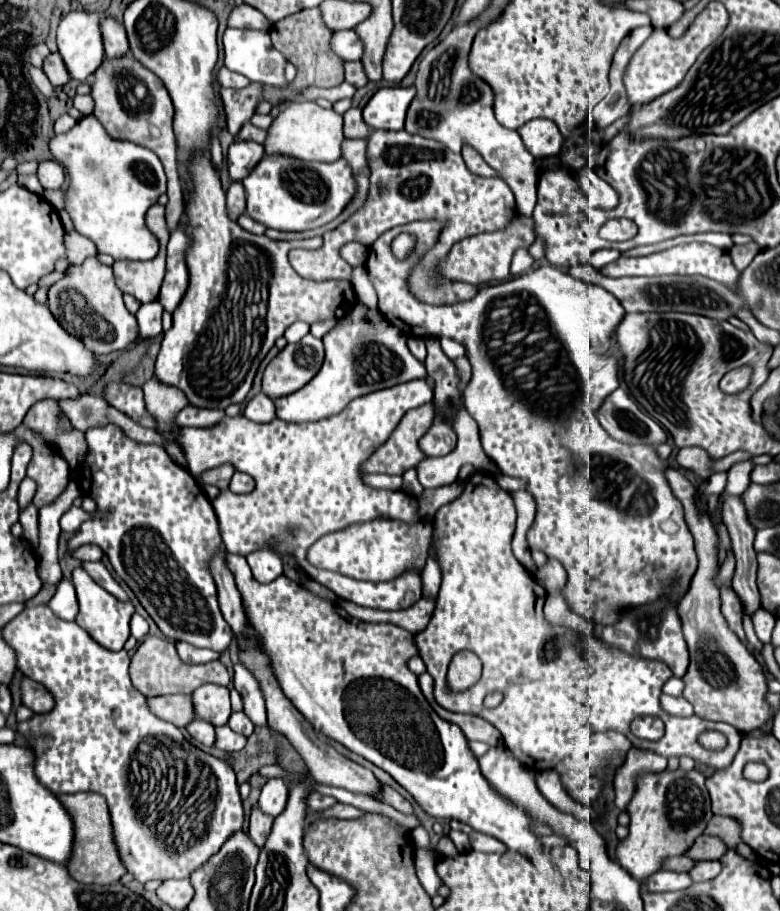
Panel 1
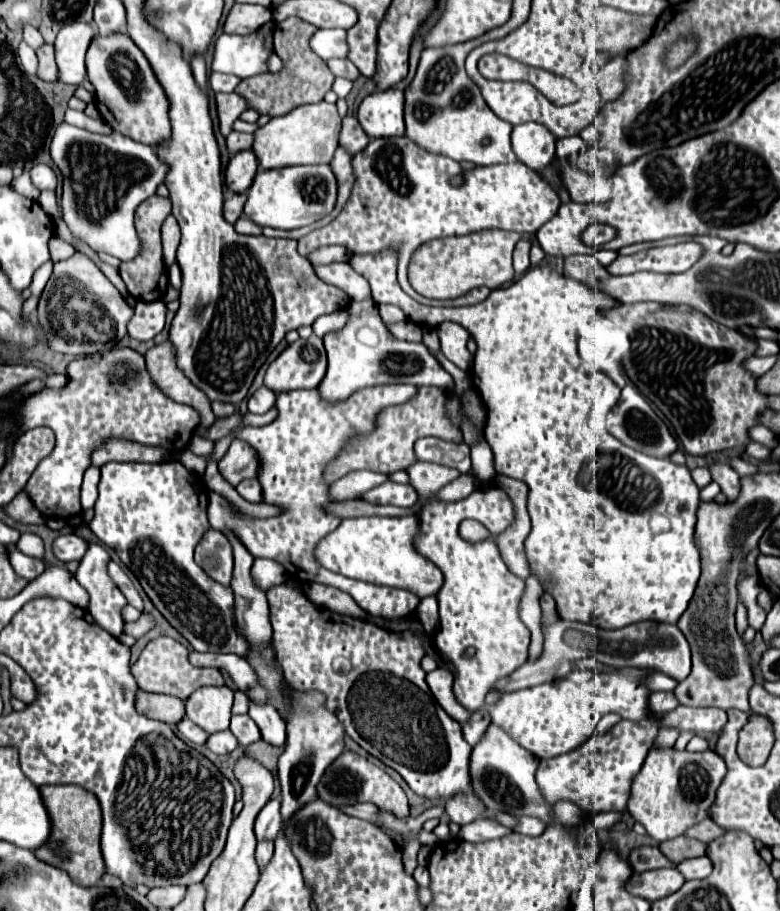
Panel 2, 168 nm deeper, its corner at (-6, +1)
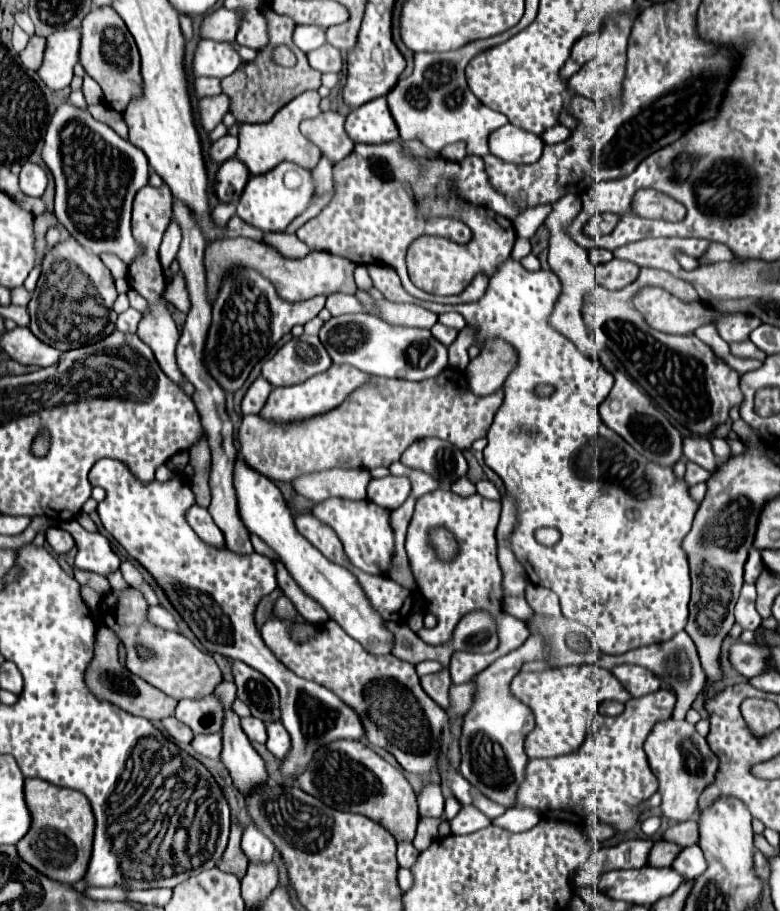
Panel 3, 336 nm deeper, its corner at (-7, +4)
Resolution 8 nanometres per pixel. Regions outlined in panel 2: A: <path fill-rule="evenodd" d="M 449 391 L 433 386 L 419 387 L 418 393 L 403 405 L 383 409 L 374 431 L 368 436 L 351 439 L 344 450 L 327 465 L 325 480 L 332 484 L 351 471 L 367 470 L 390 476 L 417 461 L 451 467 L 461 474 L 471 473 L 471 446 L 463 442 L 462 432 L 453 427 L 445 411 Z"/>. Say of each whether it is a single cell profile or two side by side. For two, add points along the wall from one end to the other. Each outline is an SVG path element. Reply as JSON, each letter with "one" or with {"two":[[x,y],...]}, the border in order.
{"A":{"two":[[462,442],[445,440],[437,436],[420,437],[413,444],[413,451],[419,460]]}}

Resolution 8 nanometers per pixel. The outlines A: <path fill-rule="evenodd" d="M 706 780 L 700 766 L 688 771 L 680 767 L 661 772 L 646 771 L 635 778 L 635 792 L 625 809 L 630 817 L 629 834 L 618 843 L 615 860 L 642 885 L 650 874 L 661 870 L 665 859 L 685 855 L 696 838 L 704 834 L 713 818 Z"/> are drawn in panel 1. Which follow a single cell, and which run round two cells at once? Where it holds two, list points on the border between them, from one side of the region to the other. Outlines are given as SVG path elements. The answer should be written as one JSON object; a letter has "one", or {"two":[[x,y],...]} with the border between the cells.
{"A":"one"}

